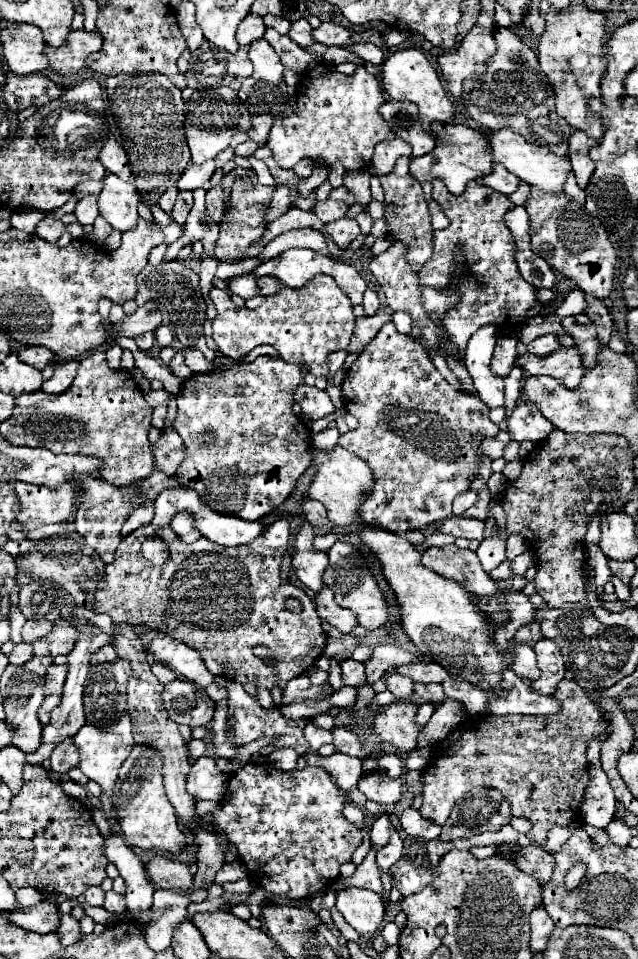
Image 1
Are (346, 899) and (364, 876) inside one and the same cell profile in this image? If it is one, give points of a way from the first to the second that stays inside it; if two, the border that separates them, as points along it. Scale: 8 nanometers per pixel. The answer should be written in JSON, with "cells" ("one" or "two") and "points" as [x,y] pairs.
{"cells":"two","points":[[337,892],[353,887],[369,889],[373,892],[376,892],[377,894],[380,894],[381,898],[383,899],[384,905],[386,906]]}

